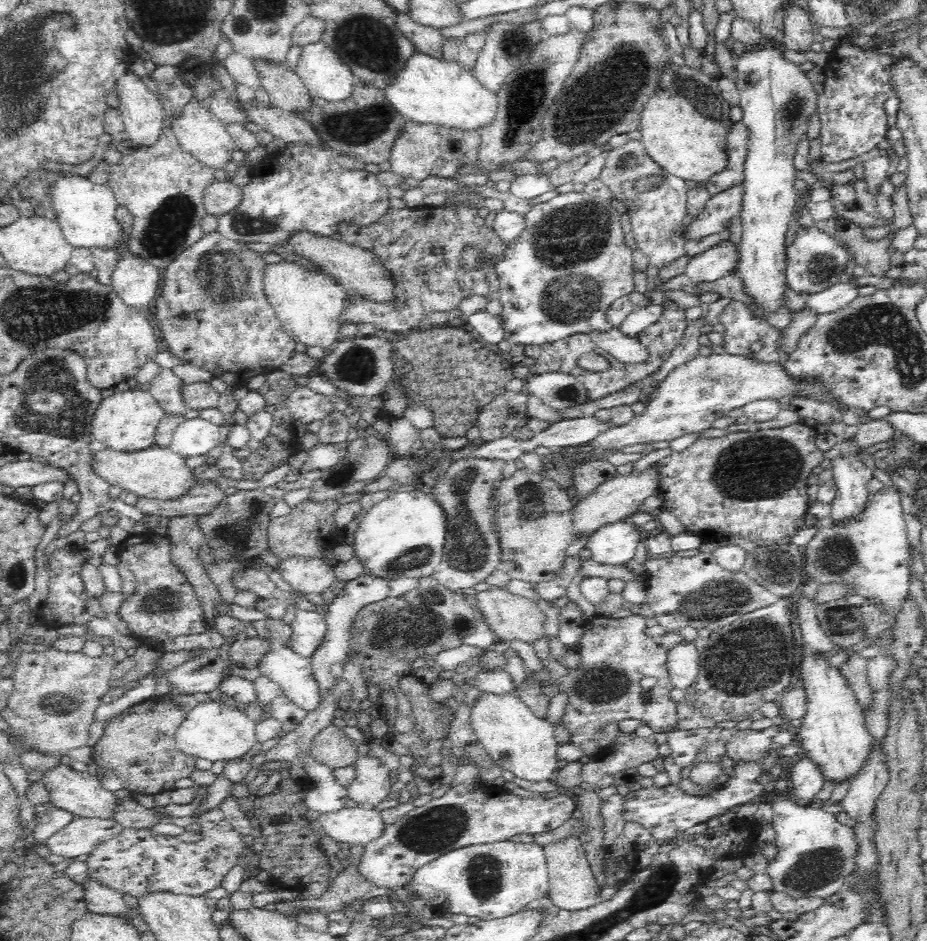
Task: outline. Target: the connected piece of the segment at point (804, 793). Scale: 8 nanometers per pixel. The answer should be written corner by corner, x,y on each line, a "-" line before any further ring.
805,752
790,770
790,787
796,794
796,801
806,803
822,789
826,781
821,767
817,766

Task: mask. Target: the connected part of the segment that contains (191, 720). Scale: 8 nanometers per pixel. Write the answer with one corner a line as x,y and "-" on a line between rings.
204,702
186,713
186,718
176,732
176,747
190,759
202,758
210,762
234,762
242,759
257,742
257,722
248,718
239,708
220,702

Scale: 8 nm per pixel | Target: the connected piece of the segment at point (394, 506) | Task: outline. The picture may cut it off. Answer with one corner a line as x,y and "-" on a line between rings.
396,489
390,496
378,501
365,514
358,524
356,532
349,538
354,548
354,556
364,566
363,574
383,578
384,580
398,580
398,578
428,577
433,575
436,566
443,560
445,545
445,514
432,495
426,494
422,489

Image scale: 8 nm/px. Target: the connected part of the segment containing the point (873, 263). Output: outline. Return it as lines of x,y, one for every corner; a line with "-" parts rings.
838,217
836,222
836,238
842,242
842,247
848,252
854,263
866,269
868,274
877,277
885,276
890,270
890,244
895,234
890,234
882,240
868,240
864,236
863,228
854,222

